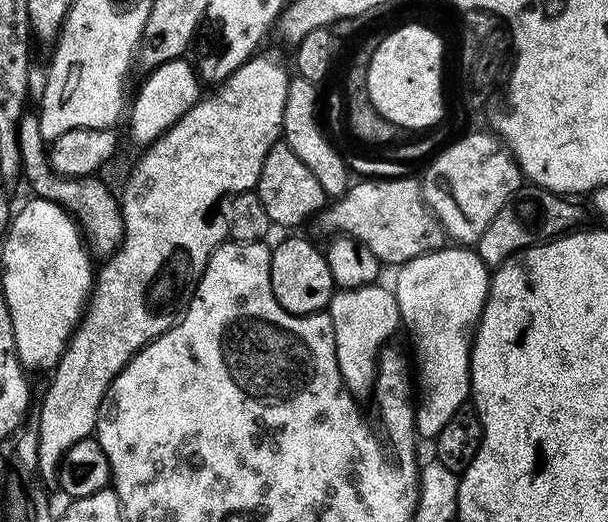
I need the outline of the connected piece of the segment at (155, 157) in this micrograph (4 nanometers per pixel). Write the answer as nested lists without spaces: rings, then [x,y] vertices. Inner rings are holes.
[[[253,56],[248,59],[246,64],[242,64],[235,72],[215,87],[216,90],[212,95],[201,97],[199,102],[182,116],[171,128],[164,133],[159,140],[153,142],[151,146],[143,151],[144,154],[136,162],[136,167],[132,170],[132,175],[128,178],[128,183],[124,186],[124,196],[119,203],[120,211],[124,218],[124,242],[119,250],[99,267],[98,281],[95,283],[88,305],[84,307],[84,315],[76,325],[75,333],[68,341],[68,346],[64,349],[64,355],[61,356],[59,364],[55,370],[51,371],[50,378],[52,383],[48,386],[48,391],[44,394],[44,399],[40,402],[40,412],[38,412],[38,456],[41,463],[48,462],[59,463],[68,449],[78,440],[93,437],[98,421],[98,415],[101,413],[100,405],[105,405],[106,395],[111,391],[112,382],[122,372],[122,368],[129,362],[133,356],[140,350],[144,349],[148,343],[152,342],[158,336],[162,336],[171,326],[175,326],[180,321],[185,310],[188,309],[188,302],[192,299],[192,294],[200,282],[202,272],[210,260],[210,256],[221,246],[228,238],[228,220],[223,213],[212,210],[220,201],[233,194],[245,194],[248,190],[255,190],[258,184],[258,176],[262,172],[262,160],[270,152],[270,148],[277,145],[282,138],[282,112],[286,108],[286,92],[288,91],[289,71],[284,71],[284,66],[276,58],[260,58]]]

